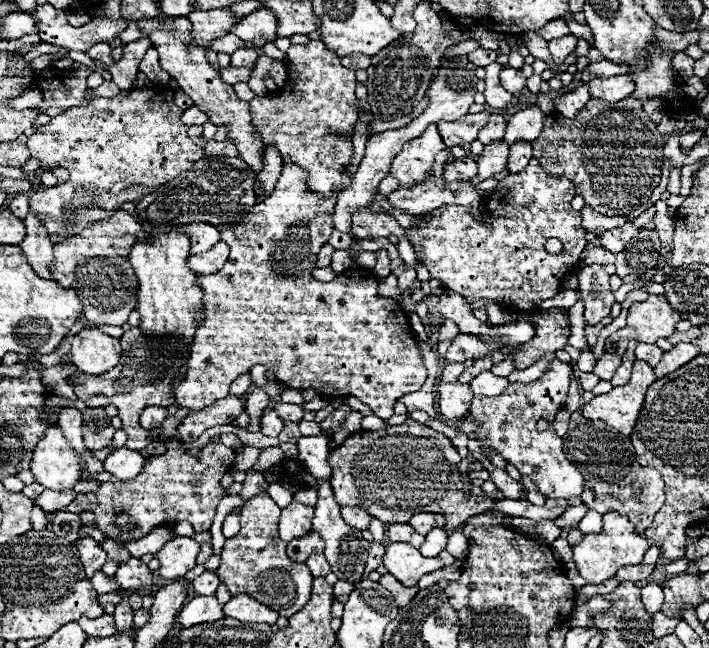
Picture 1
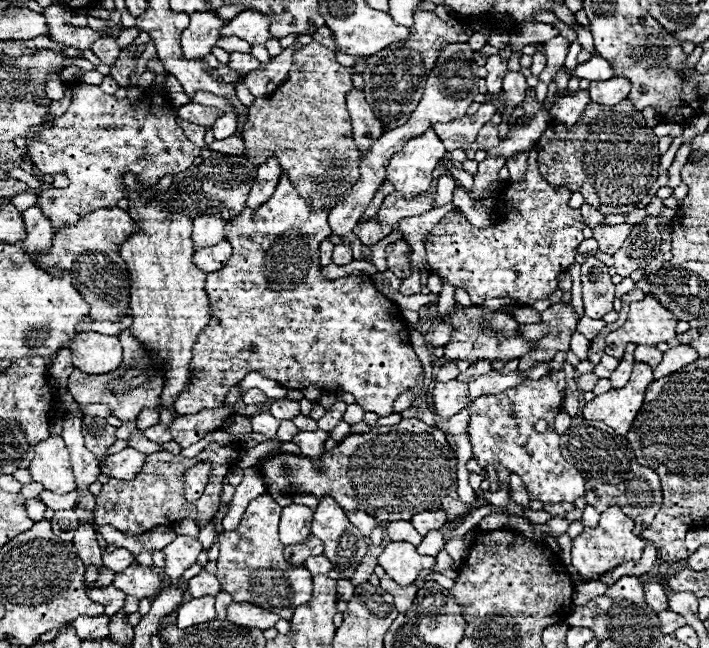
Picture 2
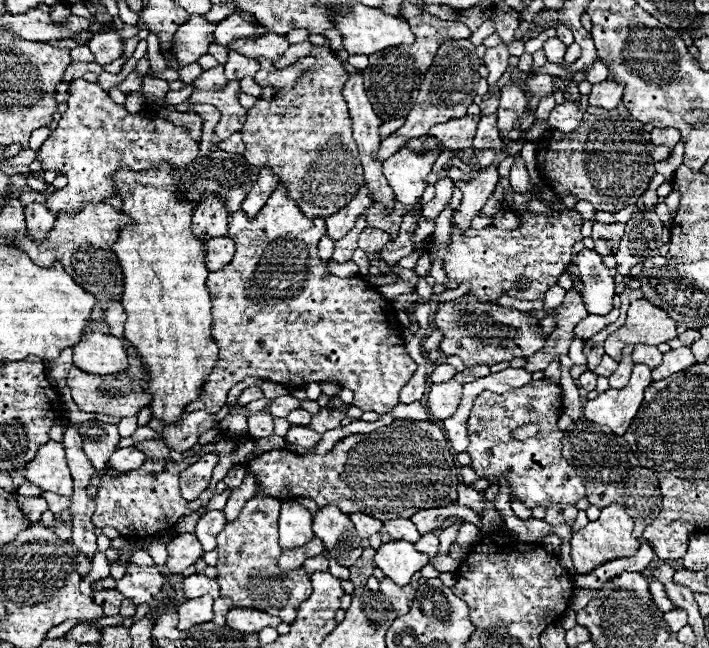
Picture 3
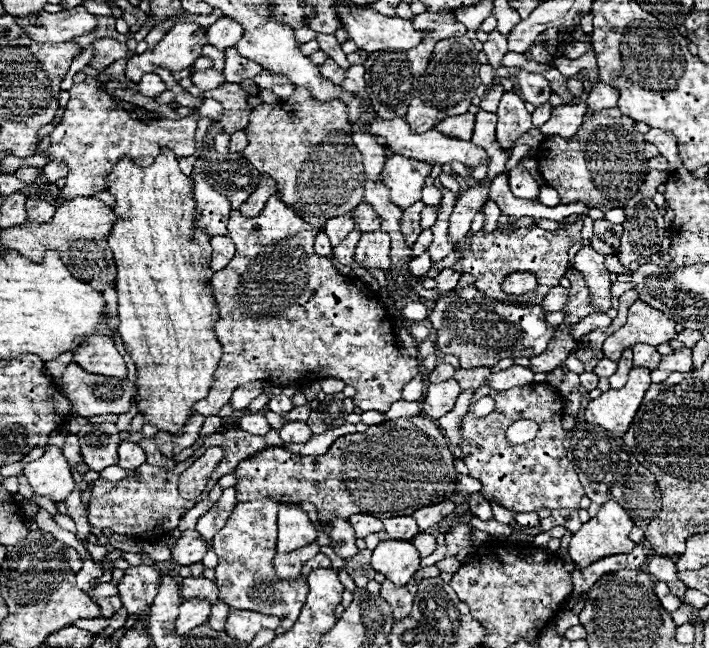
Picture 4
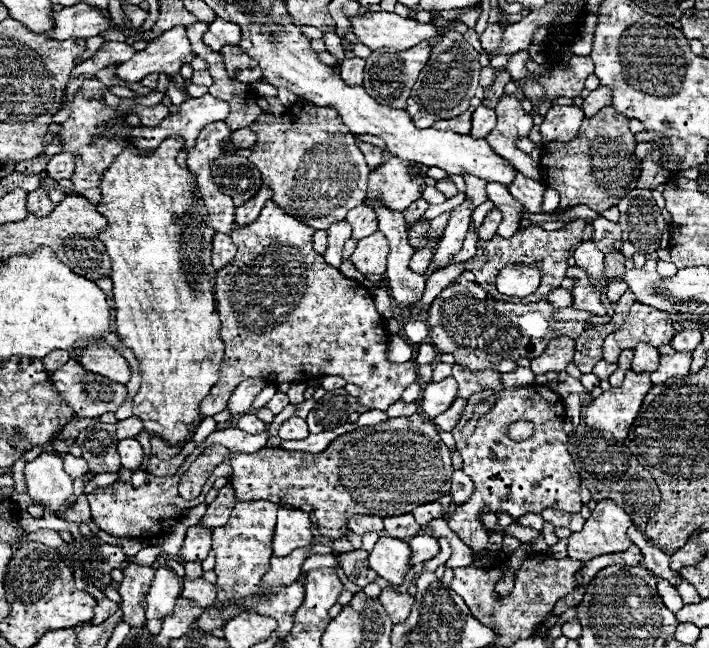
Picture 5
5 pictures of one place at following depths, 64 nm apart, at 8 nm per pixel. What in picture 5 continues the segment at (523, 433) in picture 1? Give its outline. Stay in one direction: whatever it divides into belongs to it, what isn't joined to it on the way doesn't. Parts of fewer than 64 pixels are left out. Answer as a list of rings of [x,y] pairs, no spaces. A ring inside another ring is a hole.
[[[538,384],[506,388],[498,394],[492,390],[480,390],[468,398],[466,410],[460,416],[452,436],[456,440],[458,452],[464,458],[464,472],[474,480],[476,490],[466,504],[456,506],[448,518],[448,526],[476,554],[486,550],[490,536],[480,520],[482,508],[490,508],[492,512],[508,512],[512,518],[520,518],[524,514],[540,514],[544,508],[564,510],[570,514],[580,512],[580,478],[566,450],[568,436],[562,430],[564,414],[564,402],[560,394],[548,386]],[[488,396],[496,396],[496,404],[488,414],[478,418],[470,436],[462,436],[466,422],[474,416],[474,406]],[[516,420],[532,422],[534,436],[524,442],[512,442],[506,432]]]

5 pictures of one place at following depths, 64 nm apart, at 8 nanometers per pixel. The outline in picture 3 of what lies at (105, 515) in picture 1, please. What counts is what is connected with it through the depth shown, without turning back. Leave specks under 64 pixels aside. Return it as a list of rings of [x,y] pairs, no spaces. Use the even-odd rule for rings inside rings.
[[[226,438],[226,440],[218,442],[218,444],[206,444],[206,446],[202,446],[196,456],[184,458],[180,462],[172,460],[170,456],[168,458],[158,458],[158,460],[146,458],[146,462],[138,470],[130,472],[128,476],[122,476],[122,478],[104,476],[102,482],[100,482],[100,486],[98,486],[98,494],[94,498],[96,500],[96,510],[92,514],[92,524],[96,528],[114,526],[124,536],[152,536],[152,534],[170,530],[182,516],[190,516],[190,514],[202,510],[214,498],[216,484],[226,478],[226,474],[228,474],[228,470],[232,466],[236,466],[236,464],[240,464],[244,460],[244,456],[238,454],[240,448],[244,448],[244,446],[240,446],[234,438]],[[210,452],[218,454],[218,464],[214,468],[214,476],[212,476],[208,488],[200,494],[198,500],[186,502],[180,496],[180,486],[178,486],[180,472],[186,466],[192,466],[204,454],[210,454]]]

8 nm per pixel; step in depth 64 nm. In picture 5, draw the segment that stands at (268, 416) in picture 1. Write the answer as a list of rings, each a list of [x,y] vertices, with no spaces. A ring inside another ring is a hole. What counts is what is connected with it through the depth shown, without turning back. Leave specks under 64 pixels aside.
[[[244,414],[240,420],[238,420],[238,428],[248,432],[248,434],[260,434],[266,430],[266,424],[256,416],[256,414]]]

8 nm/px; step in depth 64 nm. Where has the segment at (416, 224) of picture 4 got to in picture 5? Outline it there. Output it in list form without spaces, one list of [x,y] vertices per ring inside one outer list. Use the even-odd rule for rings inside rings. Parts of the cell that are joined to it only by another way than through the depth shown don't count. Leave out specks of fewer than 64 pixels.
[[[416,200],[410,208],[406,208],[404,210],[404,218],[406,218],[406,226],[408,228],[412,228],[420,218],[422,218],[422,214],[426,212],[426,208],[428,208],[430,204],[426,202],[426,200]]]

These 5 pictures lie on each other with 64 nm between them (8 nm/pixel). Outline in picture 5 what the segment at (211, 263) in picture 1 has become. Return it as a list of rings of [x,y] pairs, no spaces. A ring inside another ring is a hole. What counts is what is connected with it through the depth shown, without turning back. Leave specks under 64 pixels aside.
[[[216,234],[212,240],[212,266],[224,268],[236,256],[236,246],[228,234]]]

